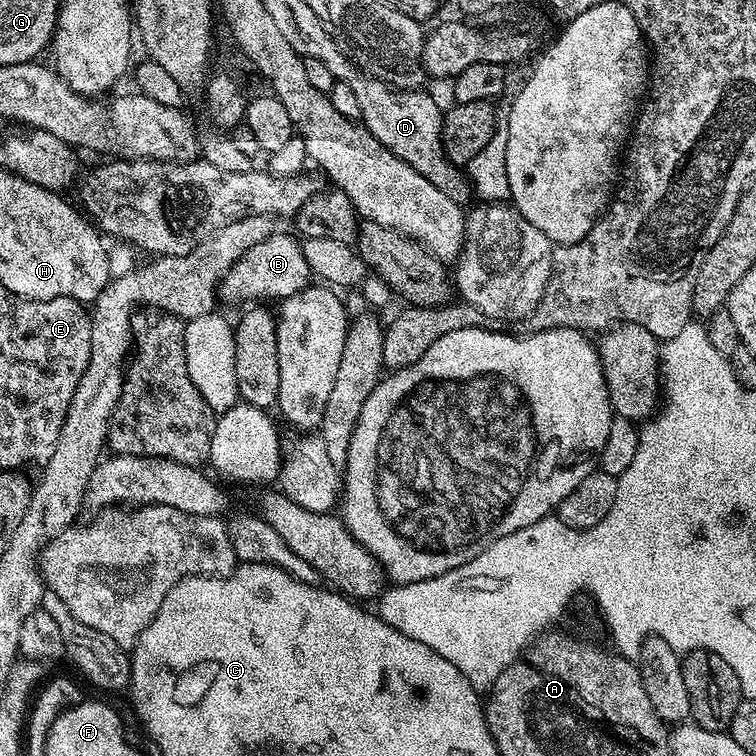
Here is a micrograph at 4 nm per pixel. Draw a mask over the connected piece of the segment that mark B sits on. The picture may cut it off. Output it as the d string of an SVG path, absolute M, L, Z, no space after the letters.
M276 230L264 241L250 248L222 278L218 289L219 299L223 303L225 300L228 304L245 303L244 305L249 302L268 302L264 300L279 302L309 287L313 275L306 262L304 245L295 235L292 236Z

